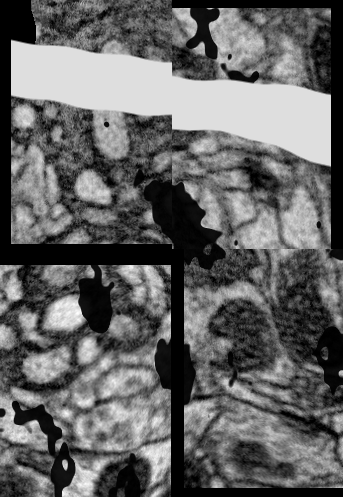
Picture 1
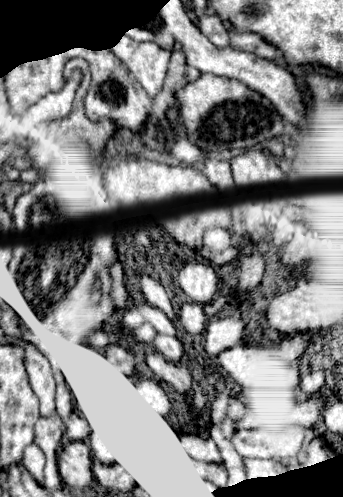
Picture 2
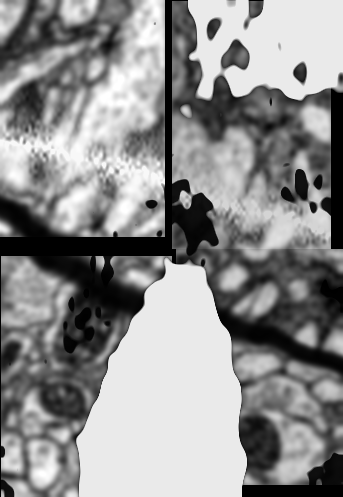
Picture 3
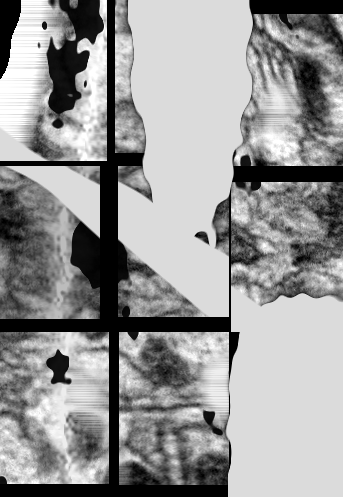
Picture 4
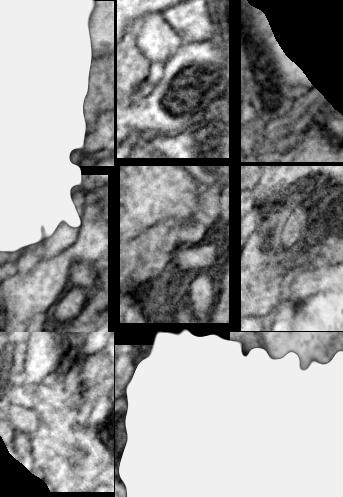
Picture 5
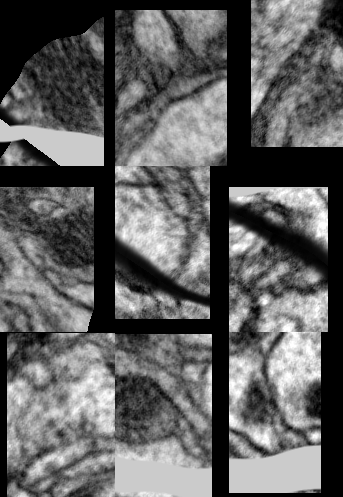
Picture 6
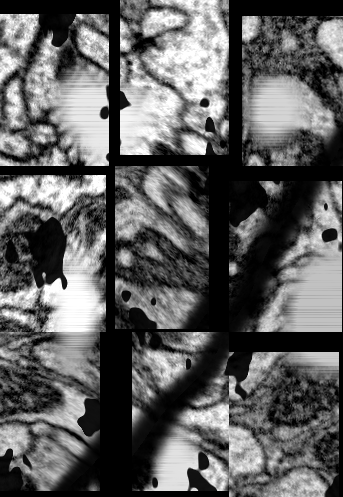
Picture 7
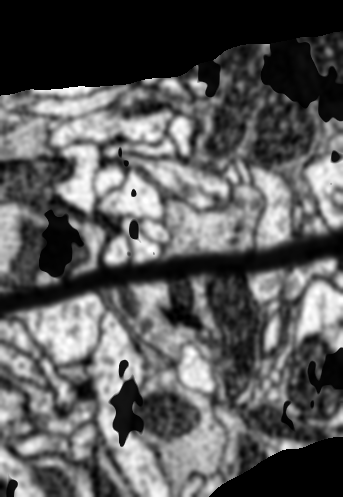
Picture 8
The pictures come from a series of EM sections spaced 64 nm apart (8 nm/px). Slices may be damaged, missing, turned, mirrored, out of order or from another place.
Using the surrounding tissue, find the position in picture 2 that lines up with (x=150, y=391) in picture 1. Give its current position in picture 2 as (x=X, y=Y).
(x=34, y=362)

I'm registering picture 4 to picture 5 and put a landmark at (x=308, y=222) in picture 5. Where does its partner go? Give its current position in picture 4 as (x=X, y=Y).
(x=322, y=215)

